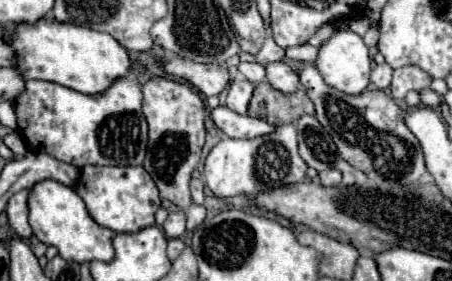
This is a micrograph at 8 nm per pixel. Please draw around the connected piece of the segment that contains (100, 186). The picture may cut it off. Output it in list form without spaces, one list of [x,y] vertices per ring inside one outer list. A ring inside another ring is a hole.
[[[85,166],[75,192],[83,198],[91,218],[113,232],[137,232],[155,224],[159,190],[143,166]]]

